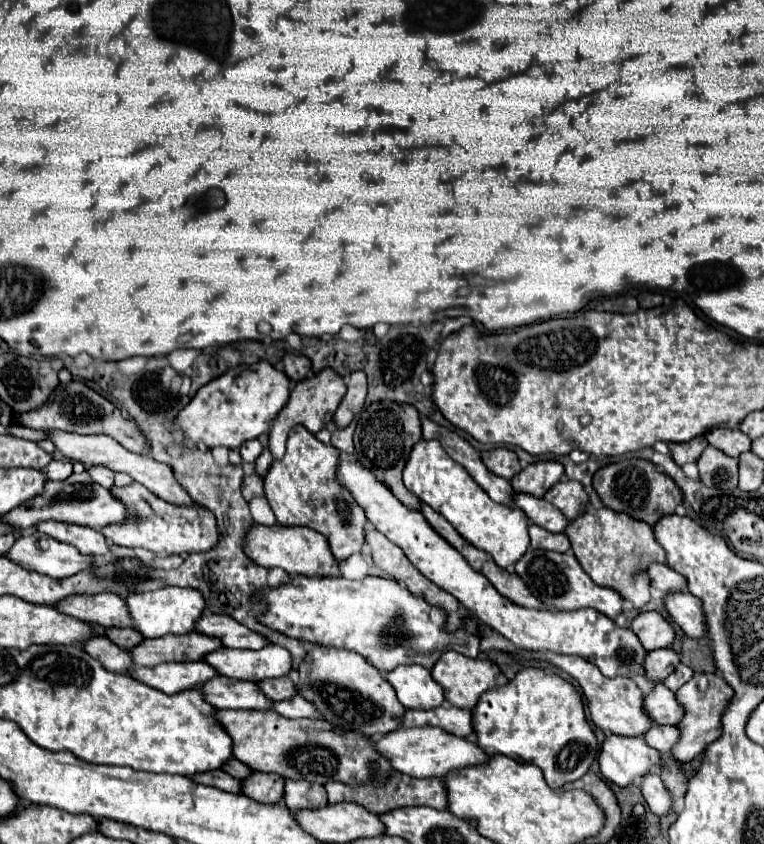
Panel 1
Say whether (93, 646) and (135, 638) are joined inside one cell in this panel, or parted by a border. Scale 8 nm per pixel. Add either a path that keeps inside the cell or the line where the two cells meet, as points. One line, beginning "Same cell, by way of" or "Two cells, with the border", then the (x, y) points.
Two cells, with the border (105, 635), (105, 637), (108, 637), (113, 643), (115, 643), (115, 645), (118, 645), (122, 648), (126, 648), (126, 650), (130, 652)

